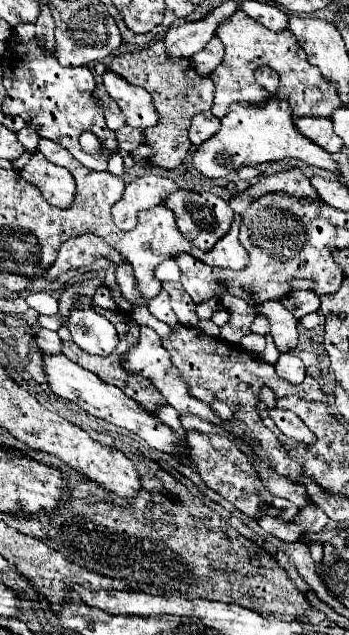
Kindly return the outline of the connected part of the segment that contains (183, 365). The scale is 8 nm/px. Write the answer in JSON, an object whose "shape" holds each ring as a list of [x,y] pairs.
{"shape":[[[183,324],[173,326],[173,334],[169,338],[163,338],[161,344],[171,354],[173,366],[179,368],[185,382],[189,384],[191,394],[197,400],[209,404],[215,414],[221,414],[221,418],[233,418],[233,422],[241,422],[241,424],[249,426],[249,430],[253,430],[253,438],[257,438],[257,442],[261,442],[261,454],[265,454],[265,458],[269,458],[273,462],[273,466],[277,466],[277,470],[281,470],[281,474],[293,474],[293,478],[301,478],[301,468],[291,458],[285,458],[285,452],[281,450],[281,446],[277,446],[275,434],[269,428],[265,428],[255,406],[259,402],[257,392],[265,386],[271,388],[279,398],[289,396],[289,394],[301,394],[301,398],[305,398],[305,400],[323,400],[323,392],[315,378],[307,376],[305,382],[299,386],[287,384],[285,380],[281,380],[277,376],[277,372],[271,364],[267,364],[263,360],[253,360],[247,354],[239,354],[237,348],[221,342],[219,338],[205,336],[203,330],[183,326]]]}

